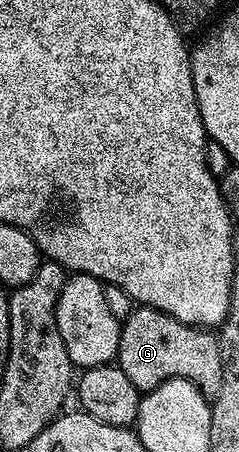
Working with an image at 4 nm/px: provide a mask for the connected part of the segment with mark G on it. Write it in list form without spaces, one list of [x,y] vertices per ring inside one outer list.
[[[136,306],[120,326],[117,365],[141,393],[170,379],[187,379],[208,397],[221,393],[223,362],[218,338],[210,330],[191,327],[152,307]]]

